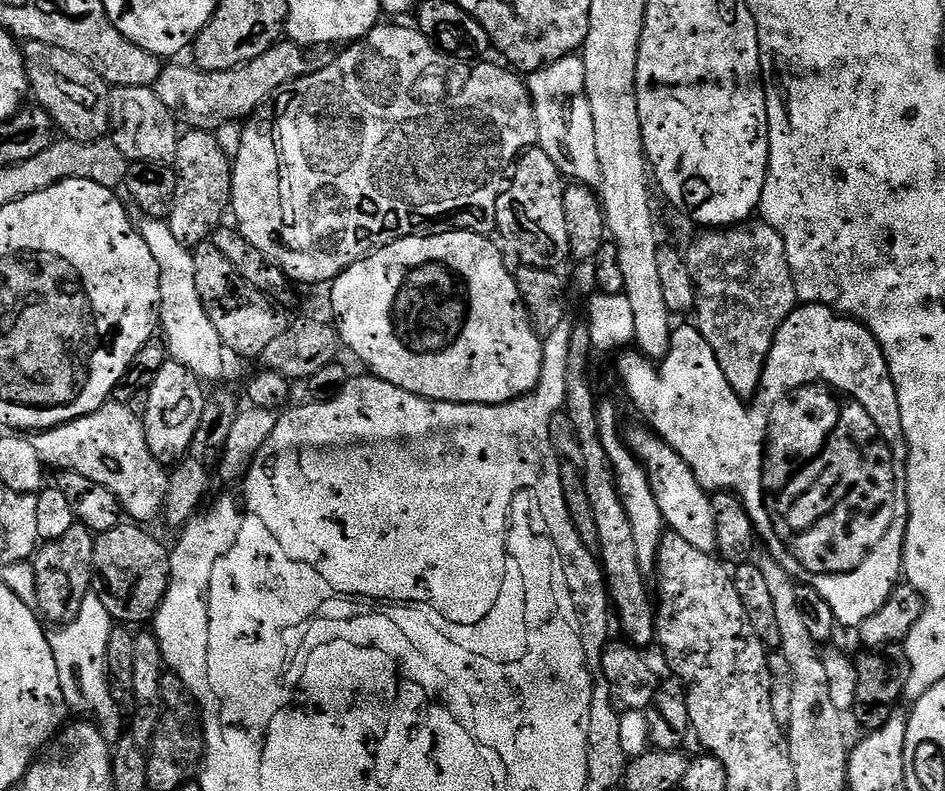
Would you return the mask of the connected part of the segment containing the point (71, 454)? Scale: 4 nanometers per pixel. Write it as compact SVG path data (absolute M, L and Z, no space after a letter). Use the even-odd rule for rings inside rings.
M109 402L103 404L96 412L86 414L82 418L72 420L69 424L59 424L57 428L45 428L43 432L35 433L31 437L34 450L38 450L38 458L45 466L52 470L77 472L82 478L90 478L90 482L98 482L98 486L106 486L110 494L119 498L123 511L128 512L133 521L148 522L161 515L166 502L169 473L165 465L160 464L154 454L150 454L150 446L146 442L144 421L136 416L124 404Z

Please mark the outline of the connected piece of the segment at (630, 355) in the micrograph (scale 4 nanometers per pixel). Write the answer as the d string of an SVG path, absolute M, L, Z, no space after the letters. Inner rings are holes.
M801 303L786 318L786 322L782 322L782 326L774 338L774 346L766 358L766 366L760 379L760 389L747 404L741 400L738 393L730 390L730 382L726 382L726 374L722 374L722 366L718 366L718 358L714 358L714 350L710 350L710 346L706 342L706 338L702 338L699 328L691 323L688 324L682 325L681 328L679 325L673 331L670 351L664 355L663 360L659 361L658 366L635 350L624 350L619 353L618 359L620 361L616 364L616 372L624 379L624 388L628 391L633 406L644 415L643 423L651 428L657 436L662 437L683 458L686 466L690 466L690 470L694 470L694 478L698 478L700 485L709 494L726 491L735 493L748 512L749 518L752 519L759 543L761 545L764 543L763 547L766 551L778 562L778 566L782 566L782 570L786 570L786 574L792 576L797 585L818 590L818 594L822 594L822 598L826 598L830 610L834 610L837 625L844 627L845 624L852 630L859 629L860 624L866 622L866 618L870 618L870 614L882 610L882 604L886 602L886 598L890 598L890 594L896 589L897 584L901 583L904 566L904 539L908 529L908 443L904 440L902 414L898 406L896 387L892 381L886 358L882 354L874 334L870 334L870 330L865 324L859 324L857 320L850 320L832 308L821 304ZM812 372L820 372L820 374L832 372L832 374L836 374L836 378L838 376L848 378L848 380L854 378L858 382L854 386L860 386L860 392L864 386L864 394L868 400L868 414L866 414L866 408L850 406L850 408L842 410L844 418L838 424L838 418L832 412L834 408L826 406L828 402L832 402L830 396L828 396L828 400L824 400L824 394L816 394L816 390L812 390L810 386L798 390L798 380L812 380Z

